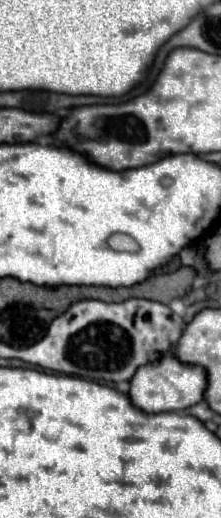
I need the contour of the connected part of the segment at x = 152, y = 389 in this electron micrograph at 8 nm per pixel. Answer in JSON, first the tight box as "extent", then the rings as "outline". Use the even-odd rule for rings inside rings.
{"extent":[129,354,205,414],"outline":[[[165,354],[161,360],[153,364],[145,364],[137,368],[129,382],[129,400],[135,408],[147,412],[147,414],[157,414],[157,412],[173,412],[173,410],[185,410],[197,402],[203,400],[205,392],[205,372],[201,366],[191,366],[179,362],[175,356]]]}

